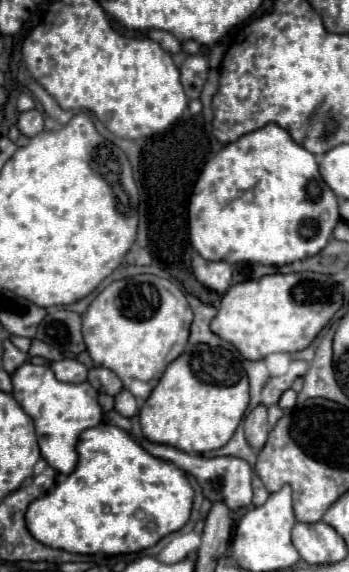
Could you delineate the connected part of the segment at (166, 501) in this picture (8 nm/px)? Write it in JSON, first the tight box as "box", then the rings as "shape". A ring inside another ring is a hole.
{"box":[27,422,193,554],"shape":[[[101,422],[81,434],[77,452],[77,468],[53,492],[37,498],[27,510],[27,528],[35,540],[75,554],[135,554],[155,546],[163,536],[187,524],[193,506],[193,488],[187,476],[175,464],[153,458],[129,432]]]}

